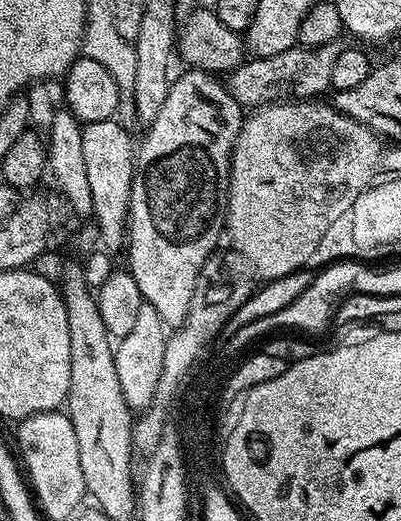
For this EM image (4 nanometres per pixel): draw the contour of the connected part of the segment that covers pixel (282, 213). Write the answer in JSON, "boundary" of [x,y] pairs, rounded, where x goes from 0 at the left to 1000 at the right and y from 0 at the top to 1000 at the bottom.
{"boundary":[[[708,192],[681,196],[663,203],[628,209],[608,225],[606,244],[596,250],[596,259],[586,271],[586,282],[576,288],[576,340],[571,344],[571,370],[561,380],[561,457],[576,463],[576,472],[599,488],[616,495],[616,503],[648,526],[656,537],[673,537],[706,532],[713,526],[746,518],[746,507],[766,497],[778,478],[788,470],[791,453],[798,451],[808,436],[825,428],[828,420],[848,405],[865,403],[875,382],[888,382],[898,372],[918,363],[915,357],[935,342],[935,324],[945,319],[945,309],[955,303],[958,267],[930,255],[920,246],[890,238],[870,223],[860,223],[850,213],[838,211],[833,202],[815,192]]]}

